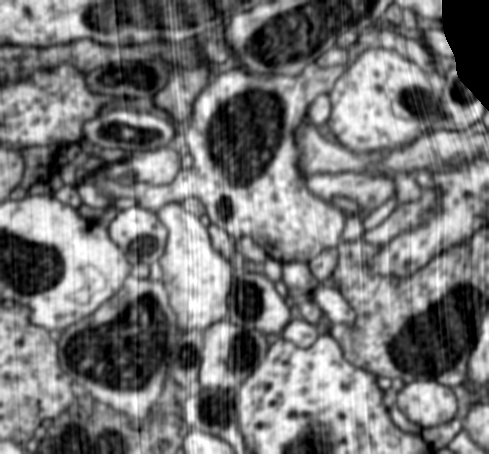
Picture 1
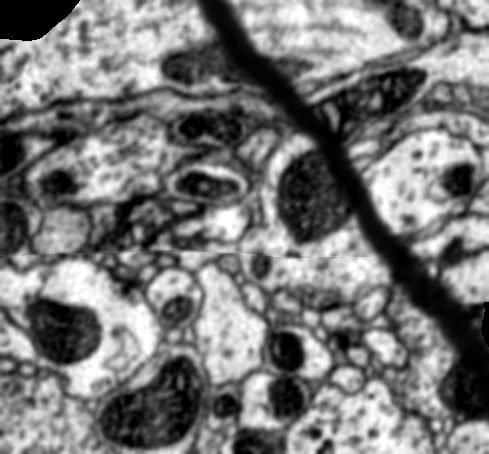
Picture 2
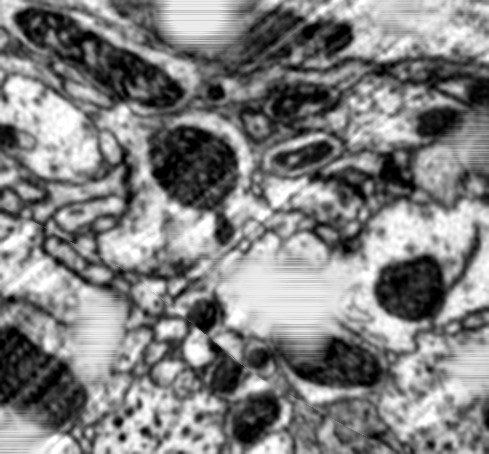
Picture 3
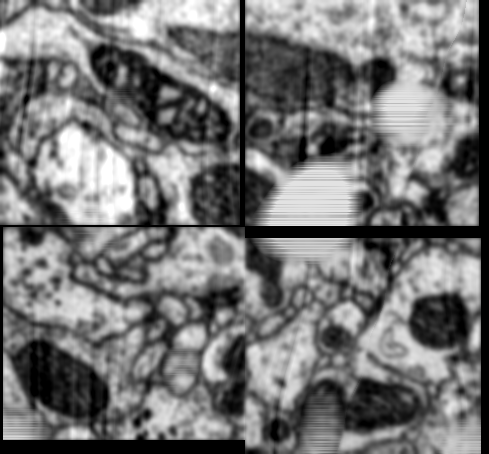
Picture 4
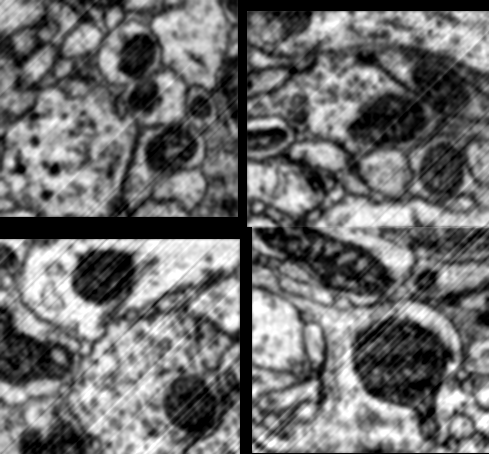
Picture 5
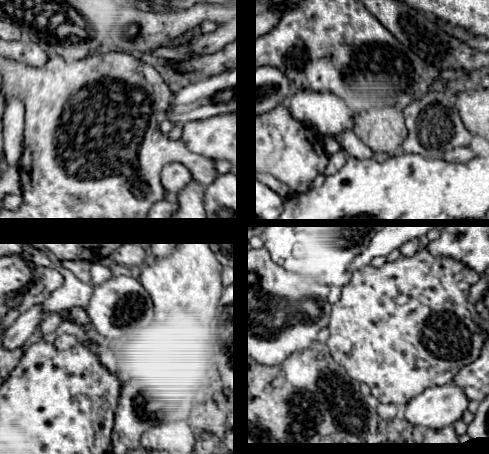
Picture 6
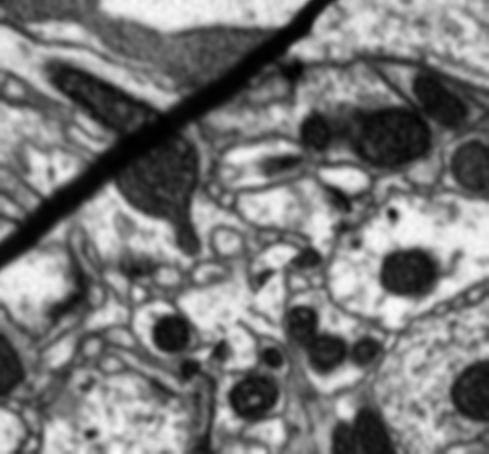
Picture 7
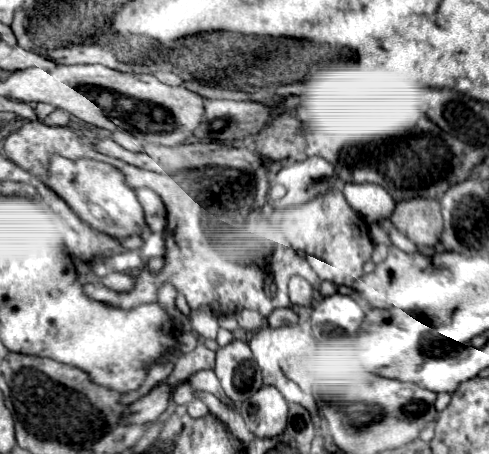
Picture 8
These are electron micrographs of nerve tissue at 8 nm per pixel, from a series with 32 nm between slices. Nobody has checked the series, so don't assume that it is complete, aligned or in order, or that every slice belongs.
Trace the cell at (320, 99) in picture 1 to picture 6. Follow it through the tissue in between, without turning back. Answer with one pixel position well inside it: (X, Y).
(14, 119)

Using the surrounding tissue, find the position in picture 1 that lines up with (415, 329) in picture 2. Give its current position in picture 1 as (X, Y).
(361, 293)

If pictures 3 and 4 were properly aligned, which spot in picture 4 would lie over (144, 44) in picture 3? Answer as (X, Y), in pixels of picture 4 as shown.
(208, 78)

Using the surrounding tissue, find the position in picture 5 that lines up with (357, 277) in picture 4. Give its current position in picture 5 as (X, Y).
(272, 193)

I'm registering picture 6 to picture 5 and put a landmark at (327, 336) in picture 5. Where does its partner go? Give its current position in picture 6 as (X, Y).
(29, 117)

